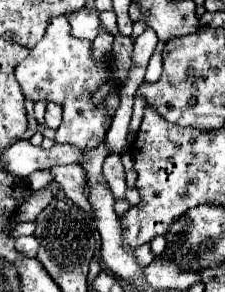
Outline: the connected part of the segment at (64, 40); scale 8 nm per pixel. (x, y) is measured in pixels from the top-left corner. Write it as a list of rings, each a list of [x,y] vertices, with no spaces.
[[[64,17],[52,19],[46,35],[38,47],[30,49],[30,55],[16,67],[16,79],[22,93],[32,101],[56,101],[64,105],[64,121],[56,129],[56,143],[70,143],[82,151],[102,145],[108,133],[110,109],[106,99],[114,93],[122,95],[124,81],[112,75],[106,61],[98,61],[92,55],[92,41],[74,39]]]

